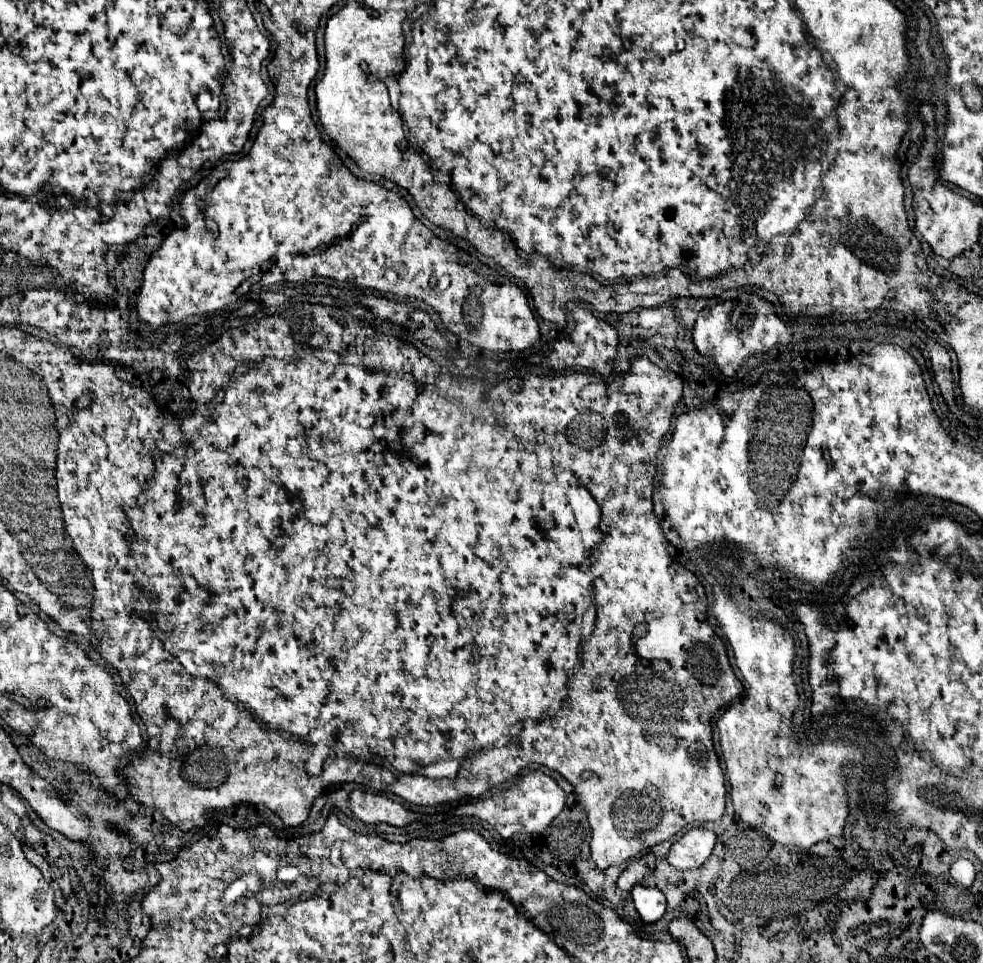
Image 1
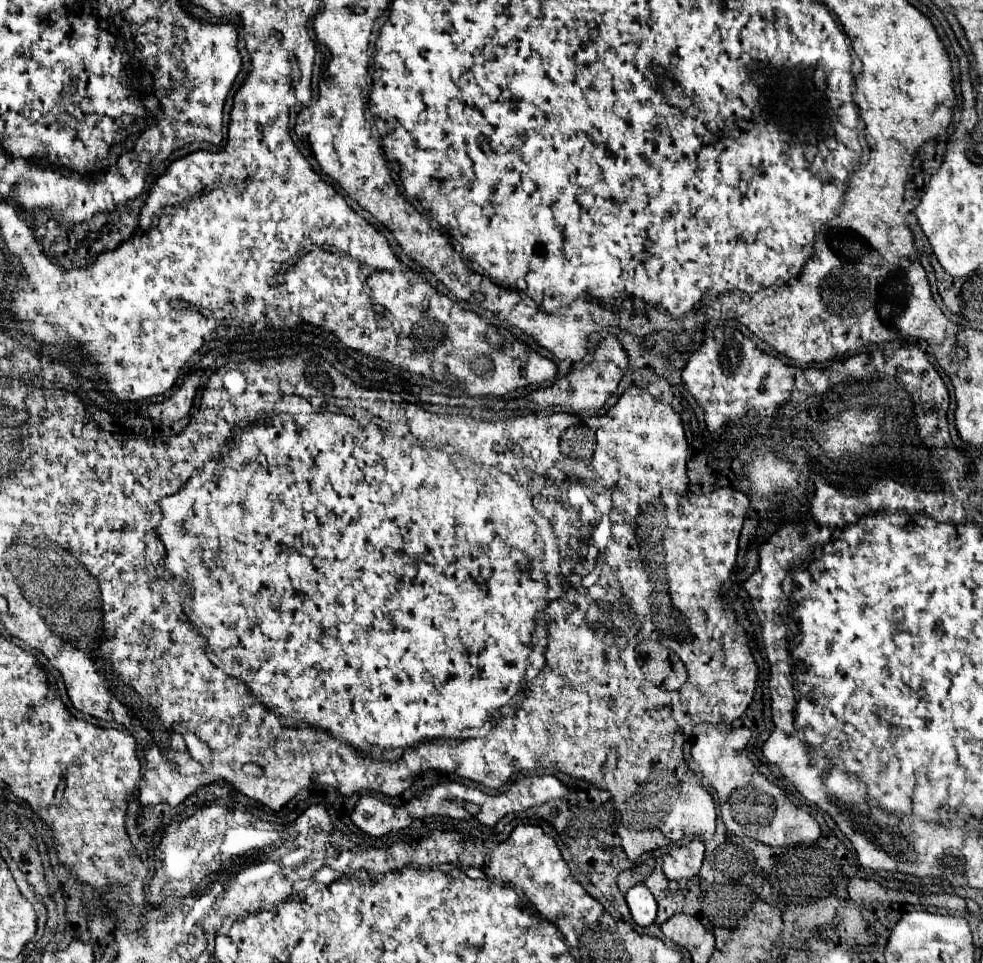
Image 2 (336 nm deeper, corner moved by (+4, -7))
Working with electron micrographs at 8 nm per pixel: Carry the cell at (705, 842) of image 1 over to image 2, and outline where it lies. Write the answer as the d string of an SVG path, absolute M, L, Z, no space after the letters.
M694 840L686 846L672 848L662 862L662 870L666 878L670 880L682 880L682 878L692 878L704 860L704 844L700 840Z

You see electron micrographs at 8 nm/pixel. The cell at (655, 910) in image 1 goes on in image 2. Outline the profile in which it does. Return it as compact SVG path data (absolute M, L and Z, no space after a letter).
M636 884L626 892L626 904L638 926L650 926L656 920L656 900L644 884Z

